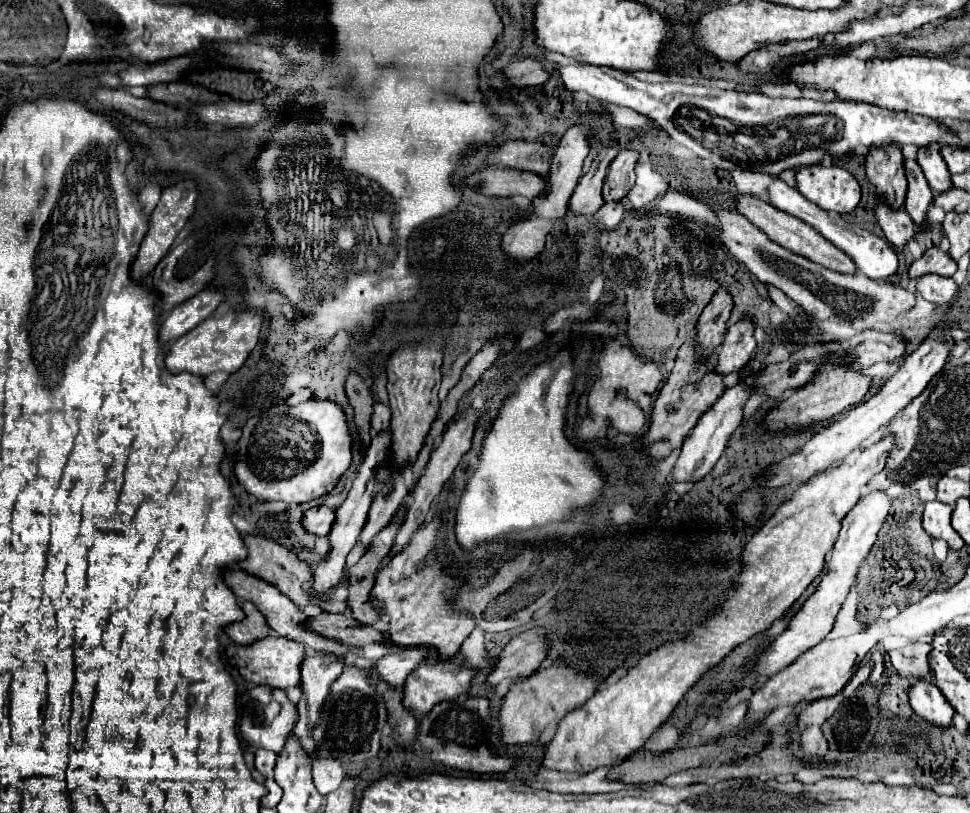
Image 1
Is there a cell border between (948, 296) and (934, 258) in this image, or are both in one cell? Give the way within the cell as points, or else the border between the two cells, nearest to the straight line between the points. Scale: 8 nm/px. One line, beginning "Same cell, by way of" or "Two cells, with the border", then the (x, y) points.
Two cells, with the border (916, 280), (921, 279), (921, 277), (925, 275), (940, 275), (943, 277), (952, 277)

